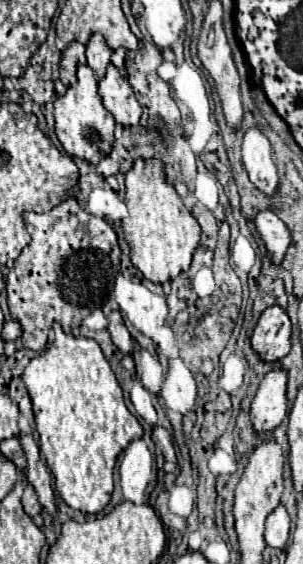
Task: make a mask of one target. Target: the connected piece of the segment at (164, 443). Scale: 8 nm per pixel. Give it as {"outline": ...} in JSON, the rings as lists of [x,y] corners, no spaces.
{"outline":[[[154,425],[154,431],[152,431],[152,441],[156,445],[158,451],[162,451],[162,455],[168,459],[168,461],[176,461],[176,453],[174,453],[174,445],[172,445],[172,437],[170,433],[160,427],[160,425]]]}

